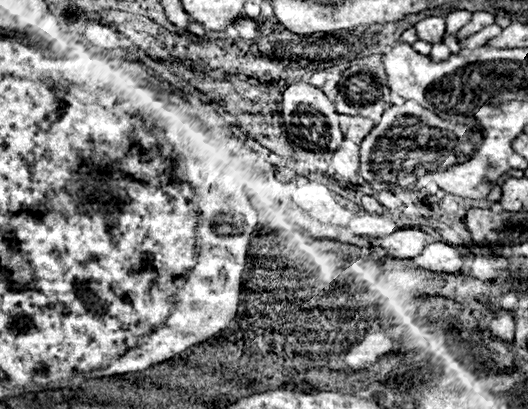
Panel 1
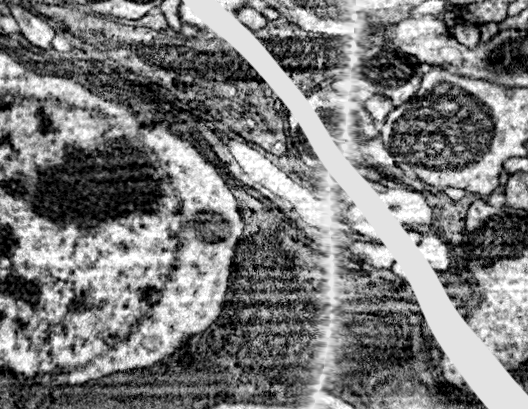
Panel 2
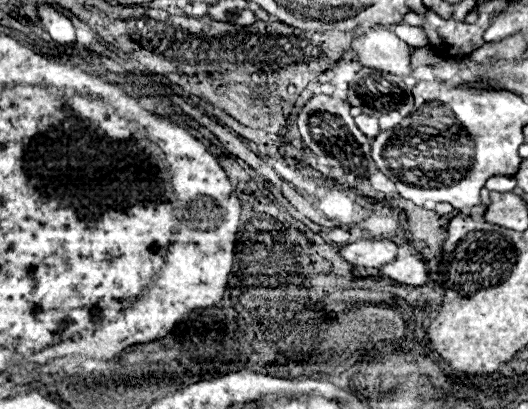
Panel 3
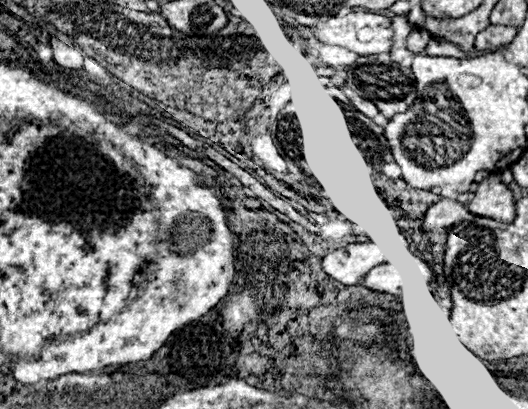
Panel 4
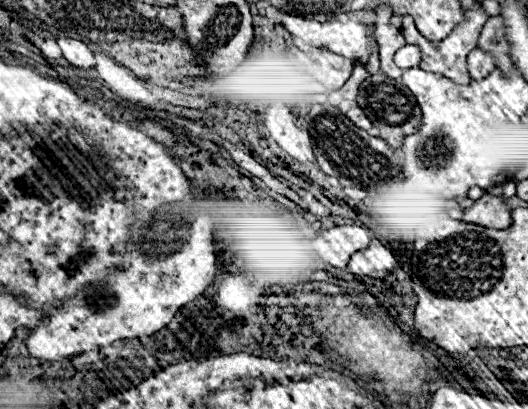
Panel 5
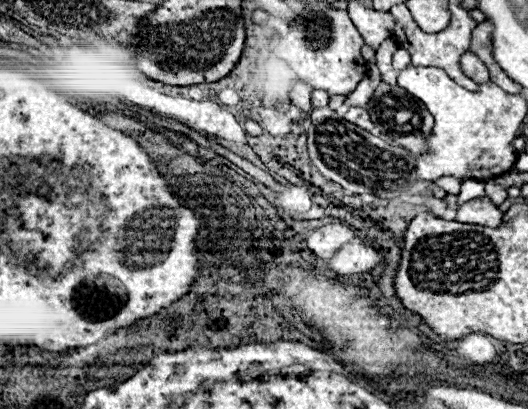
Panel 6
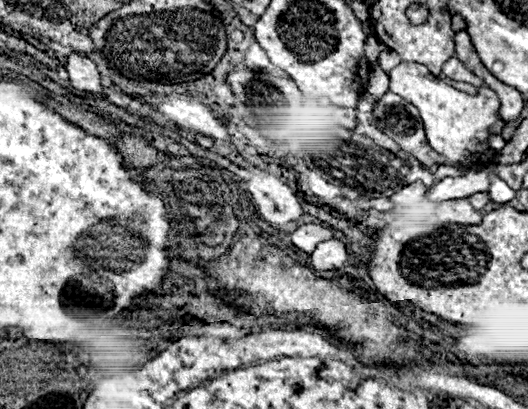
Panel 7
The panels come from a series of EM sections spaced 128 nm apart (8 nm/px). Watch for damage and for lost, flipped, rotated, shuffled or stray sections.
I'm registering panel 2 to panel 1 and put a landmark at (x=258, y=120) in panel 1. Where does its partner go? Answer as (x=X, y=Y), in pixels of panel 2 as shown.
(x=267, y=130)

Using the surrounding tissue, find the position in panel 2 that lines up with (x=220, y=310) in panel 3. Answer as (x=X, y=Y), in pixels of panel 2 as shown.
(x=208, y=329)

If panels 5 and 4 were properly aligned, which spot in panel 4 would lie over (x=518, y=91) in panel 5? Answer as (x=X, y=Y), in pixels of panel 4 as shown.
(x=525, y=73)

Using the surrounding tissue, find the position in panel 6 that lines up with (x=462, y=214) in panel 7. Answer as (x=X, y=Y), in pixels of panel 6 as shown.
(x=472, y=214)

